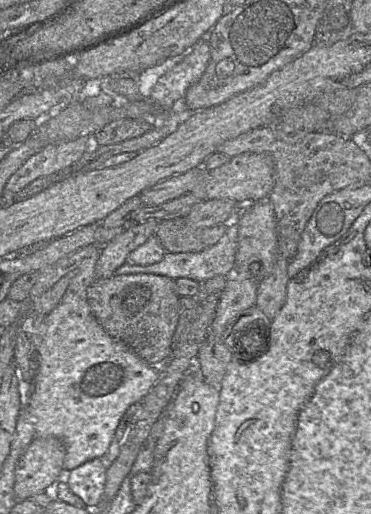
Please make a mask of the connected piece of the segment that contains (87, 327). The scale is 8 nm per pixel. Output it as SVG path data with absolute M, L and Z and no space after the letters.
M67 289L65 294L63 295L61 301L58 303L58 305L50 313L48 313L46 316L27 316L27 317L23 318L22 320L25 321L25 325L29 327L30 341L32 342L32 344L34 346L34 355L35 355L35 349L36 349L37 361L38 361L37 370L36 370L35 375L33 377L33 380L29 386L29 393L26 396L27 397L26 406L24 406L28 409L28 411L30 413L31 422L34 425L36 437L55 437L55 438L59 439L64 444L64 447L65 447L65 457L64 457L64 461L63 461L64 474L69 473L72 469L77 468L78 466L82 465L83 463L85 463L89 460L96 459L96 458L104 458L108 452L109 446L113 440L116 429L117 429L122 417L124 416L125 412L132 404L139 402L149 393L149 391L151 390L151 388L153 387L153 385L155 384L155 382L158 379L159 371L156 368L146 364L133 351L131 351L127 346L114 340L112 337L110 337L105 332L105 330L101 327L101 325L97 322L94 315L92 314L92 311L87 303L87 300L86 300L86 295L79 295L79 294Z

